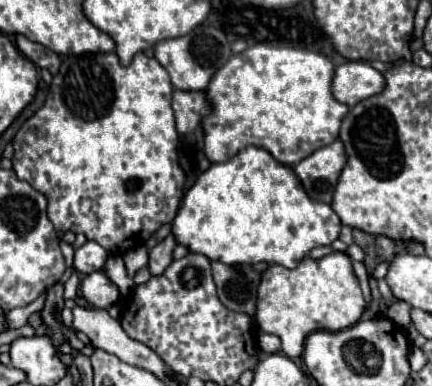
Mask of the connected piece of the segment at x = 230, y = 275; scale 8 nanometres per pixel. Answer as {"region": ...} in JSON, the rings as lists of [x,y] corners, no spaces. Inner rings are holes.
{"region":[[[213,262],[213,278],[217,284],[217,296],[221,304],[233,312],[249,314],[255,318],[257,308],[257,286],[261,274],[269,266],[267,262],[259,264],[223,264]]]}

